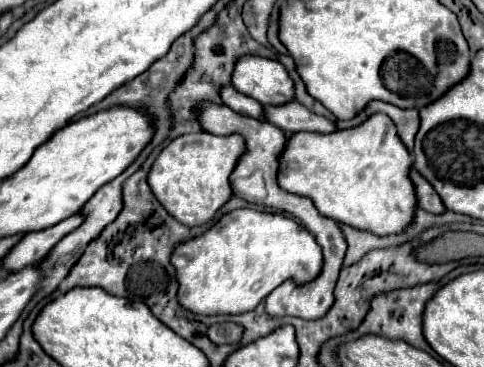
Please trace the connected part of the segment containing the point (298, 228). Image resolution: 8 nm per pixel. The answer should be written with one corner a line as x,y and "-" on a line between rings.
237,209
223,215
221,221
201,237
175,247
171,263
177,269
179,303
185,309
197,315
239,315
245,311
253,311
275,287
279,287
287,279
299,285
317,279
319,271
323,269
323,253
315,237
301,223
277,213

